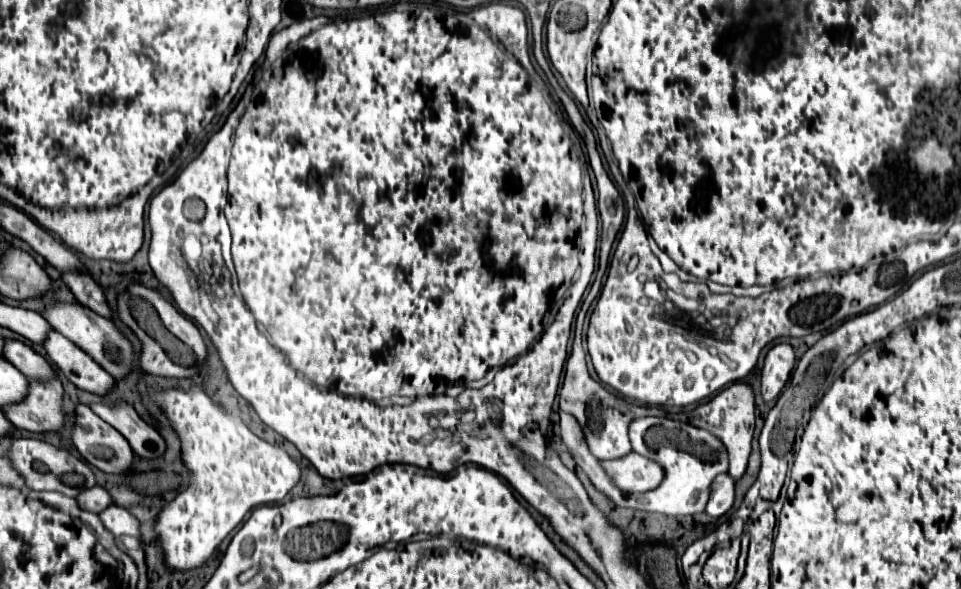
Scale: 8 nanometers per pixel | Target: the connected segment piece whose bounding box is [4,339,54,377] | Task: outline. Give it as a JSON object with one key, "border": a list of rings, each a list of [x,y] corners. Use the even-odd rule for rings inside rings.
{"border":[[[4,339],[4,357],[26,377],[44,377],[44,373],[54,373],[42,355],[16,339]]]}

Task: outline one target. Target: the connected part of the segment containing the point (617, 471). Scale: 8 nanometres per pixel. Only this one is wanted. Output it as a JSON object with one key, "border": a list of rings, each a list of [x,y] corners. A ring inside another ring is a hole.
{"border":[[[628,453],[628,457],[612,459],[612,461],[600,461],[602,469],[610,477],[612,485],[624,493],[644,493],[650,489],[656,489],[662,481],[662,469],[654,461],[648,461],[646,457],[638,453]]]}

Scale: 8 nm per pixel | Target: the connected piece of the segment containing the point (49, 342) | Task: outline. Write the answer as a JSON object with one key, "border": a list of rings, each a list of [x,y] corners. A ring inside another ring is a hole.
{"border":[[[54,329],[48,331],[42,347],[46,349],[50,361],[78,389],[104,395],[112,387],[112,383],[114,383],[112,375],[106,373],[88,353],[84,353],[80,347],[76,347],[62,333],[58,333]]]}

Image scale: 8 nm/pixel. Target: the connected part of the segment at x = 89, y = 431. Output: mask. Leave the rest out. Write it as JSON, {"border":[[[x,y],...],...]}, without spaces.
{"border":[[[76,405],[70,437],[80,455],[90,465],[106,473],[124,473],[132,467],[132,449],[128,441],[124,441],[124,437],[114,429],[112,449],[112,427],[102,421],[88,405]]]}

